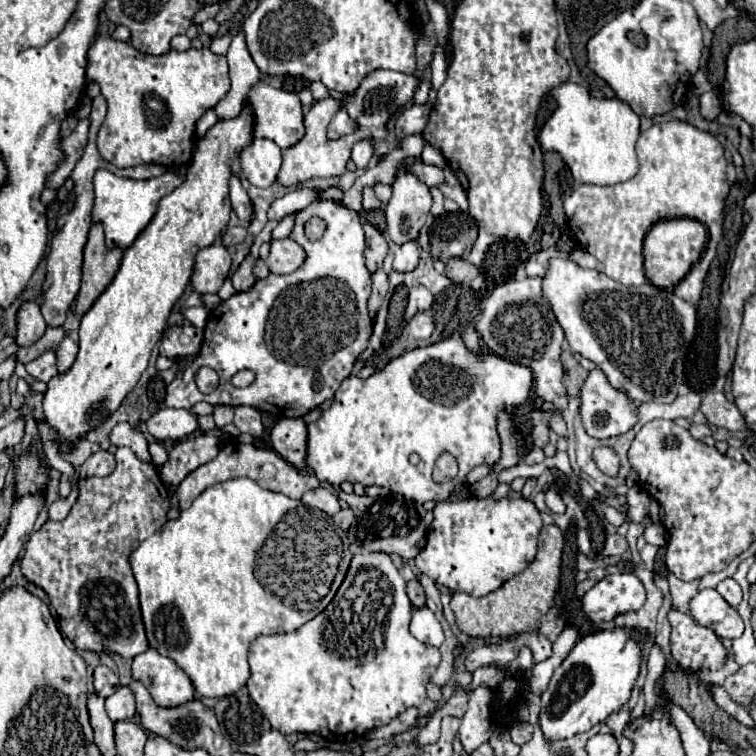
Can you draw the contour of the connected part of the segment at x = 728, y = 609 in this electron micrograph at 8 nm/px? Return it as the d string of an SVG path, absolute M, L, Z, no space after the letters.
M713 588L701 590L691 602L691 616L711 628L719 638L739 638L743 634L743 620L739 612L727 604L727 600Z

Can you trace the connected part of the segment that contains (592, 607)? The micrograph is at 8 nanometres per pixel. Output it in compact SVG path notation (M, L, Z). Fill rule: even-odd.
M633 572L611 574L599 580L581 600L581 610L591 622L613 620L621 612L639 610L645 604L645 588Z

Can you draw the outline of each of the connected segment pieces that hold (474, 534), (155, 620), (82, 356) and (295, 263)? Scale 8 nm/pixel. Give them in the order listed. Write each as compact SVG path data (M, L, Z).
M469 498L459 502L439 502L433 508L435 520L431 524L427 544L417 554L415 566L435 580L441 586L447 586L451 592L467 592L471 596L485 596L497 590L505 580L523 572L535 558L537 552L537 536L543 528L539 510L531 500L525 498Z
M235 478L227 482L213 484L207 488L203 494L197 496L197 500L179 514L177 520L165 522L155 534L151 534L141 546L131 554L131 568L135 574L135 580L139 584L139 600L141 600L141 612L143 612L143 622L147 630L147 640L149 646L155 648L159 654L169 656L177 662L177 666L189 676L195 692L199 696L207 698L223 698L235 694L239 688L245 686L245 682L250 677L250 667L248 663L249 644L261 636L261 634L279 634L279 632L293 632L311 618L315 618L319 612L327 608L327 604L333 600L337 588L341 586L347 568L349 568L349 552L345 550L345 542L341 536L341 530L335 526L333 518L325 514L319 508L309 508L301 500L287 498L285 494L277 494L271 490L261 488L257 482L251 478Z
M245 98L235 118L219 120L197 140L183 184L159 202L151 224L141 232L135 244L125 250L121 268L109 288L81 318L77 360L67 374L57 374L47 384L49 390L43 398L45 420L59 430L61 448L65 448L65 440L75 442L93 428L93 424L85 420L85 408L89 408L89 404L97 404L101 396L109 396L109 408L115 412L147 368L151 350L167 328L171 308L189 284L195 254L211 246L229 222L231 166L253 140L253 120Z
M291 238L273 240L271 254L265 260L271 274L291 274L305 262L305 250Z

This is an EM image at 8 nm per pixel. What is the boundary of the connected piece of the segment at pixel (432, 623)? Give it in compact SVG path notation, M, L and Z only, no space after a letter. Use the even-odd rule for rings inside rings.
M423 606L423 608L417 608L413 612L413 620L411 620L411 634L425 642L425 644L433 644L433 646L441 646L445 636L443 636L443 628L439 624L439 620L435 618L435 614Z

